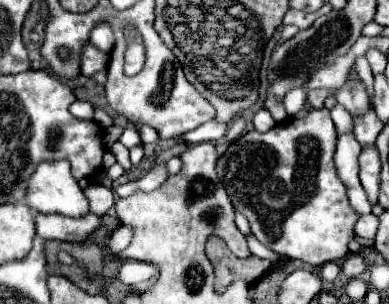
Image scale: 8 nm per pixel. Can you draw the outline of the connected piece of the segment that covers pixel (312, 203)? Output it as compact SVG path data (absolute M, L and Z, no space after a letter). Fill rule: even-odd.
M311 109L305 119L285 119L267 133L259 133L255 129L245 133L217 159L217 177L227 189L233 207L249 219L253 235L271 251L309 265L341 261L349 255L347 243L353 239L353 225L359 217L355 211L351 211L345 187L337 175L333 161L335 141L337 133L329 111Z

